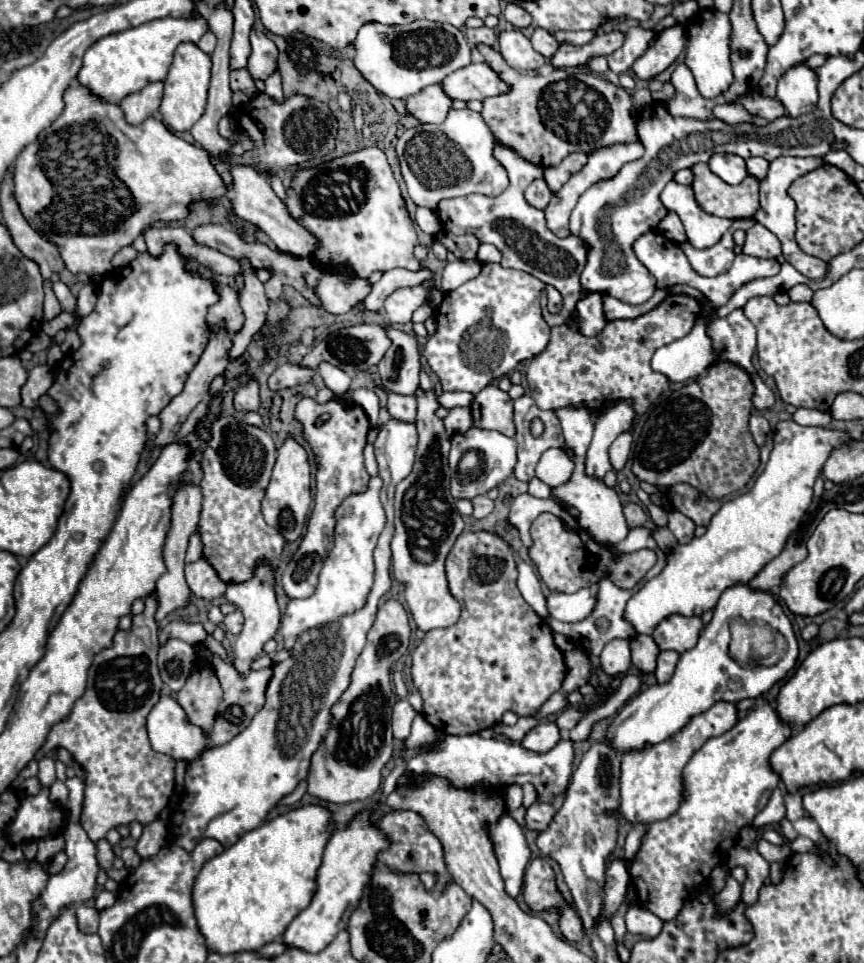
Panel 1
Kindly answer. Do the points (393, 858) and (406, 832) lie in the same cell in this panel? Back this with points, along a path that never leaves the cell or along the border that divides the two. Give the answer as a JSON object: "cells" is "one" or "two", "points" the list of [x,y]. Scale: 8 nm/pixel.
{"cells":"one","points":[[403,846]]}

